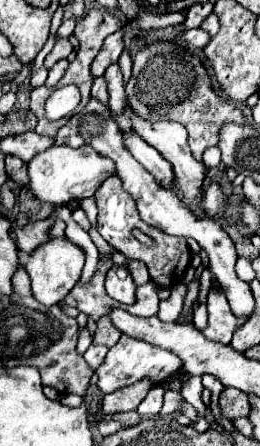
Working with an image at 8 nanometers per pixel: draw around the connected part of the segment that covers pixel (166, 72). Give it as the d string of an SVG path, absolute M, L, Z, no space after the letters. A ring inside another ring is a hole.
M170 42L146 46L134 56L134 70L126 84L126 94L132 112L142 120L180 122L188 130L188 146L196 160L202 160L208 146L218 144L218 130L224 122L244 124L242 110L220 100L220 96L210 88L210 76L206 74L200 58Z

